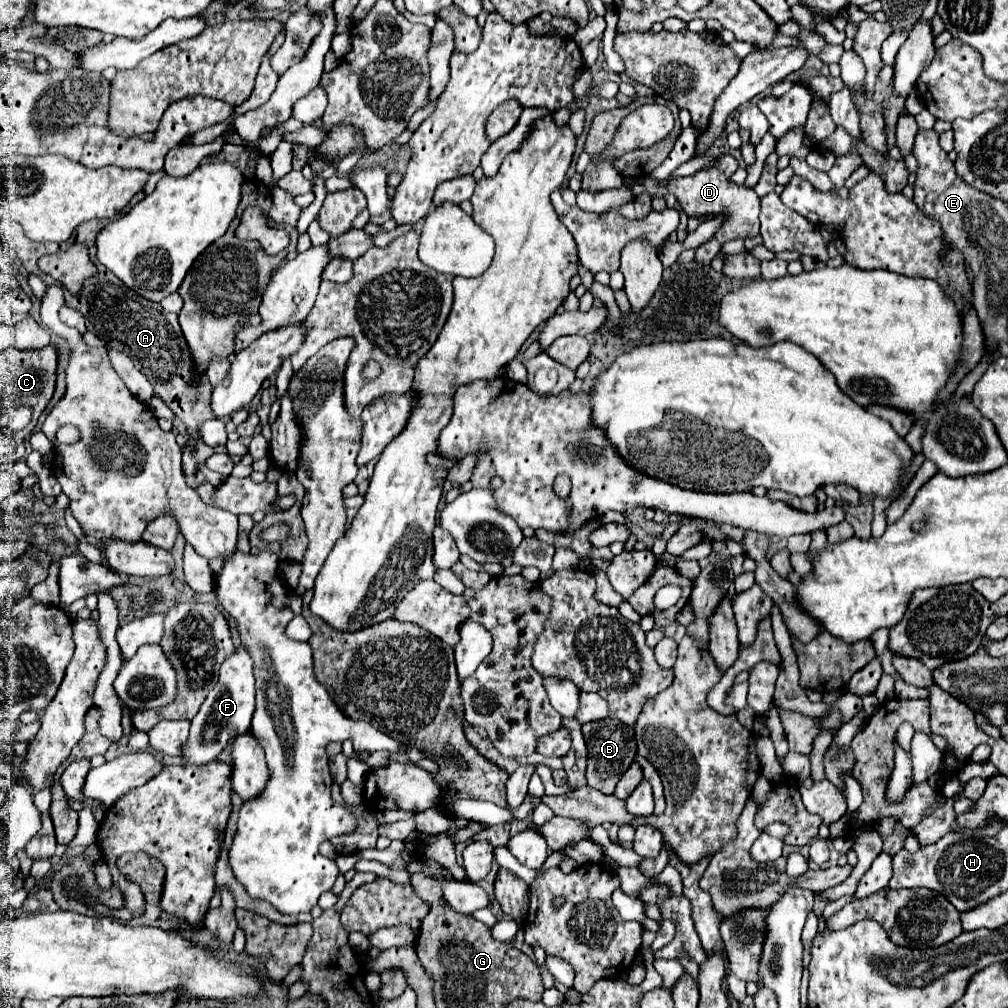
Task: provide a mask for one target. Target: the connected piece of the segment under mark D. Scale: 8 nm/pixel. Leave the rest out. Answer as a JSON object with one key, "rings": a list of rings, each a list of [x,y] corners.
{"rings":[[[722,154],[718,157],[716,165],[710,169],[702,169],[698,171],[696,175],[685,176],[682,179],[674,179],[670,185],[660,185],[659,180],[652,178],[644,178],[643,186],[647,193],[651,197],[663,197],[667,193],[672,193],[680,205],[682,205],[682,211],[690,217],[698,217],[698,215],[704,215],[704,213],[722,213],[722,211],[728,211],[730,213],[730,219],[728,223],[724,223],[720,227],[720,231],[710,239],[706,241],[704,245],[700,245],[696,249],[696,261],[708,265],[722,249],[722,245],[726,241],[732,241],[732,239],[744,239],[744,237],[756,237],[758,235],[758,215],[760,215],[760,197],[754,193],[754,189],[746,189],[744,185],[734,185],[728,181],[728,177],[732,175],[739,167],[738,161],[729,154]]]}

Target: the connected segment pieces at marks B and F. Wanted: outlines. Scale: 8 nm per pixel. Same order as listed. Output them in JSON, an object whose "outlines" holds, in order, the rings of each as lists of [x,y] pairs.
{"outlines":[[[[600,719],[592,723],[582,725],[582,733],[588,747],[588,767],[586,767],[586,783],[594,789],[598,789],[604,795],[612,795],[616,789],[616,783],[624,775],[624,771],[632,765],[636,757],[636,741],[632,735],[632,727],[618,723],[616,719]]],[[[238,647],[234,655],[230,655],[224,665],[220,667],[220,677],[214,689],[208,693],[202,709],[190,721],[190,735],[182,747],[182,757],[188,765],[204,765],[222,753],[222,749],[232,741],[236,735],[242,735],[250,729],[250,719],[254,711],[254,675],[252,675],[252,659]]]]}

